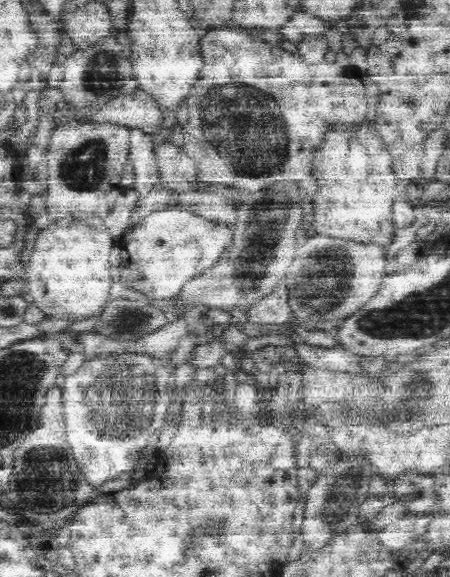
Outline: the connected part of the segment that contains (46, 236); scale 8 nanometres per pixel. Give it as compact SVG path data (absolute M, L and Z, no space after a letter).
M66 216L59 220L51 220L45 229L39 231L36 249L32 252L28 268L26 269L26 289L32 296L34 303L42 310L48 319L60 322L69 320L70 323L88 321L92 317L100 315L103 307L110 301L110 251L112 251L112 237L106 231L104 223L94 216L81 216L82 219L74 219L74 216Z

